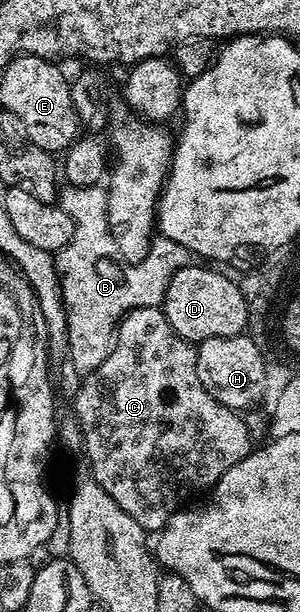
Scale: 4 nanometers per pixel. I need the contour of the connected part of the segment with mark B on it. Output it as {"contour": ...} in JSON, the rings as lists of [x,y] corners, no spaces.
{"contour":[[[66,185],[59,190],[56,200],[74,222],[72,241],[57,252],[56,260],[67,315],[68,363],[81,373],[104,365],[108,353],[114,348],[118,324],[123,317],[137,307],[161,307],[168,281],[192,263],[190,251],[184,249],[184,245],[161,237],[151,242],[145,261],[133,265],[125,262],[118,254],[116,241],[112,241],[107,194],[107,188],[102,185]]]}

